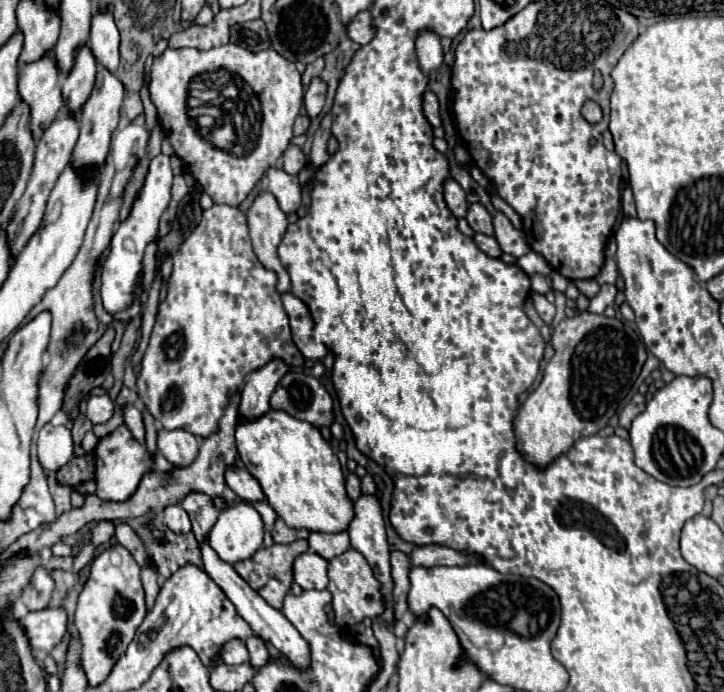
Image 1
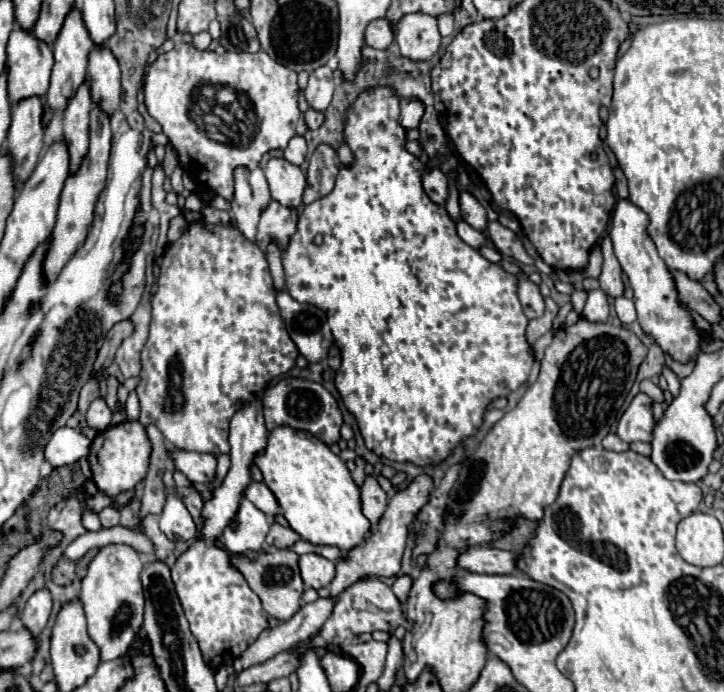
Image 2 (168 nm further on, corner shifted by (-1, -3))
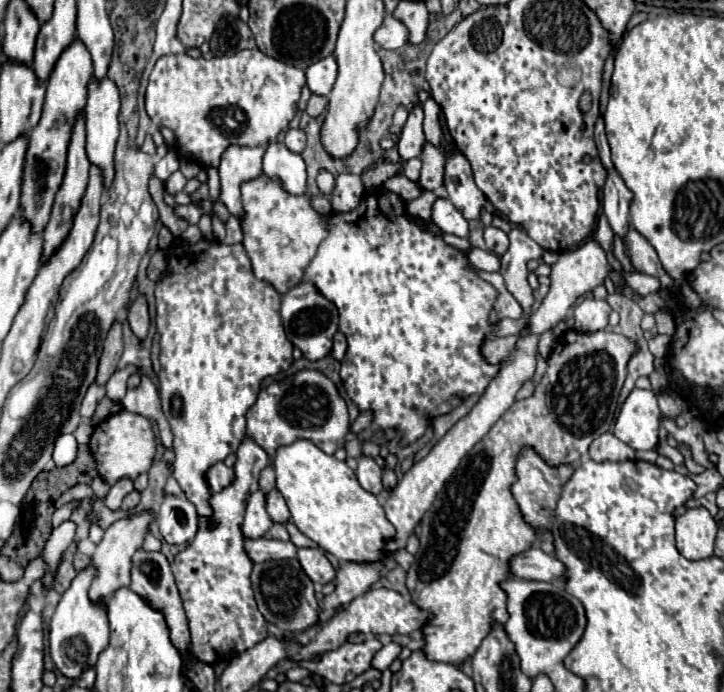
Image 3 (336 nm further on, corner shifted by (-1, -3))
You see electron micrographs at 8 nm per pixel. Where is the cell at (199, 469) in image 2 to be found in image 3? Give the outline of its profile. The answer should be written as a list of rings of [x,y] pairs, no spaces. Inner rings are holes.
[[[216,462],[208,468],[206,482],[212,492],[220,492],[222,488],[226,488],[226,484],[230,484],[230,476],[234,476],[232,468],[228,468],[224,462]]]

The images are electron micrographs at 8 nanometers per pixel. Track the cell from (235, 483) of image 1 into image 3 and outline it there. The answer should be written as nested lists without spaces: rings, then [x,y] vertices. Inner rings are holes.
[[[276,488],[266,492],[266,510],[268,510],[268,516],[272,518],[272,522],[282,522],[284,524],[290,518],[288,506],[286,506],[282,494]]]

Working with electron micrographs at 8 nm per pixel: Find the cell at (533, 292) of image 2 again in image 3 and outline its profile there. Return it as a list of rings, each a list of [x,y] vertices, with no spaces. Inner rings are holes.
[[[512,228],[508,238],[510,238],[510,248],[508,248],[506,256],[500,258],[500,262],[502,262],[500,274],[504,276],[508,292],[522,306],[522,318],[510,320],[508,324],[502,324],[502,328],[500,328],[502,336],[504,334],[516,334],[524,326],[524,322],[530,320],[532,306],[534,306],[534,292],[528,284],[526,262],[532,258],[542,258],[542,254],[544,254],[544,250],[522,228]]]

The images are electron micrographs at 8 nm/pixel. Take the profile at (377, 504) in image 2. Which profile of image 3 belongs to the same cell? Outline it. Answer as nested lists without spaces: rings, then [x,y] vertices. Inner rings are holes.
[[[360,456],[358,468],[356,468],[356,478],[364,490],[368,490],[376,496],[384,490],[382,488],[382,468],[372,458]]]

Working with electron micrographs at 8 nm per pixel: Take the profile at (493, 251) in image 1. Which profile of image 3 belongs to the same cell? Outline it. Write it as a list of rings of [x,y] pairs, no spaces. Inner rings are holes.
[[[438,198],[434,202],[434,206],[432,206],[432,220],[434,220],[434,224],[438,224],[448,234],[454,234],[454,236],[460,236],[460,238],[468,238],[468,234],[470,234],[468,222],[450,204],[448,198]]]

